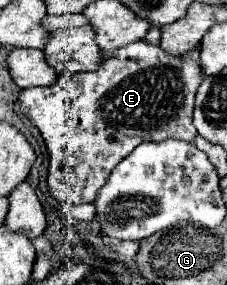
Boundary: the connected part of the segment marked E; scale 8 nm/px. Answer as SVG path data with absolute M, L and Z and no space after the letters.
M140 40L112 52L106 60L102 60L98 70L76 74L64 72L52 86L20 90L18 102L24 108L26 118L40 130L50 156L46 178L50 196L68 204L92 202L114 166L118 166L118 162L124 160L138 144L166 138L194 142L196 128L192 124L192 110L202 78L204 74L196 60L188 56L168 56L162 48Z

